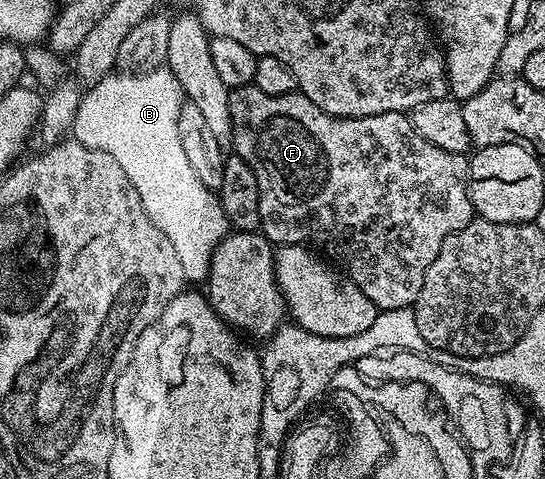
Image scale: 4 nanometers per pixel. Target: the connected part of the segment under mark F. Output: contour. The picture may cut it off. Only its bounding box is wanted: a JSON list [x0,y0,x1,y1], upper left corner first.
[230,85,476,311]

